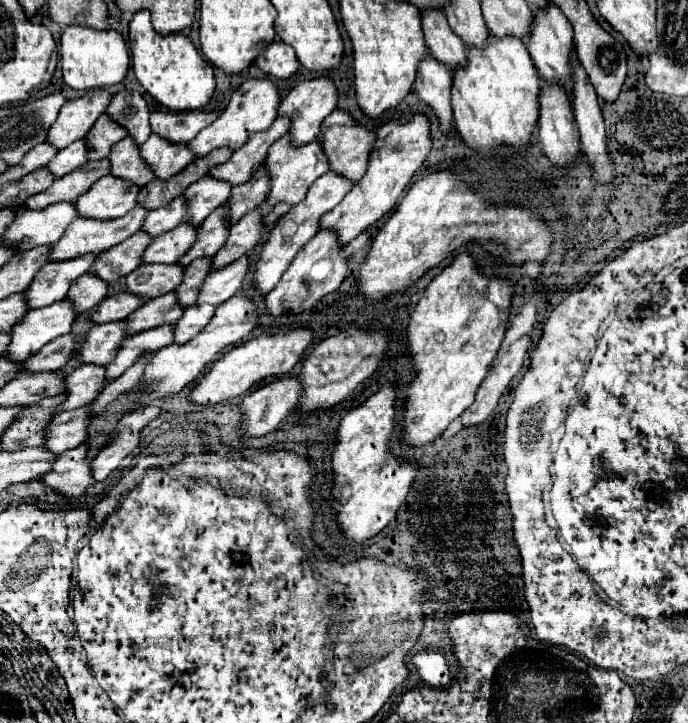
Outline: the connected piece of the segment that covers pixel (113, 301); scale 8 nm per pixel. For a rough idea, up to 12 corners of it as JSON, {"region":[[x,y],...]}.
{"region":[[129,290],[115,292],[93,314],[97,324],[125,320],[145,300]]}

